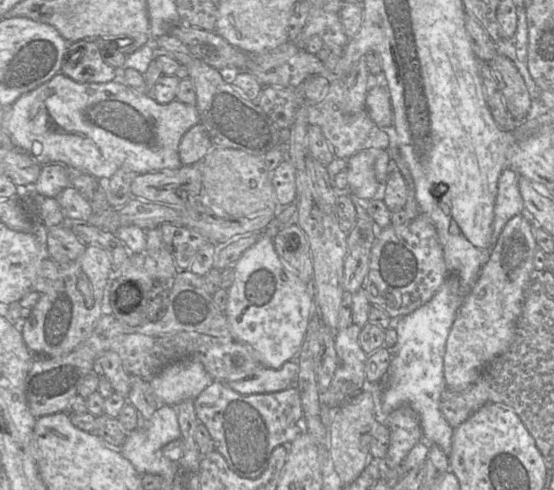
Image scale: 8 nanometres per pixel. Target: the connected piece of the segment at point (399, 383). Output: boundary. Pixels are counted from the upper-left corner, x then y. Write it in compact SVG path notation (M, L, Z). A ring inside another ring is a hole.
M449 274L446 281L430 301L412 313L393 319L391 327L397 331L398 340L392 350L389 370L384 378L381 392L381 411L389 415L401 406L411 407L419 416L423 439L439 446L449 457L454 429L442 415L440 396L447 388L444 378L444 355L446 341L466 292L458 278Z

